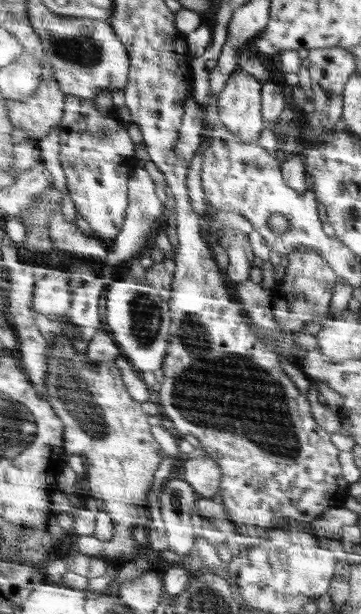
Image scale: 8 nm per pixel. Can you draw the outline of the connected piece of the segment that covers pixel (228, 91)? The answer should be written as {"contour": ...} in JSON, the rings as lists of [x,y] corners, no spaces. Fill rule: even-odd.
{"contour":[[[238,67],[216,97],[223,126],[247,142],[257,141],[266,129],[262,112],[262,84],[260,79]]]}

